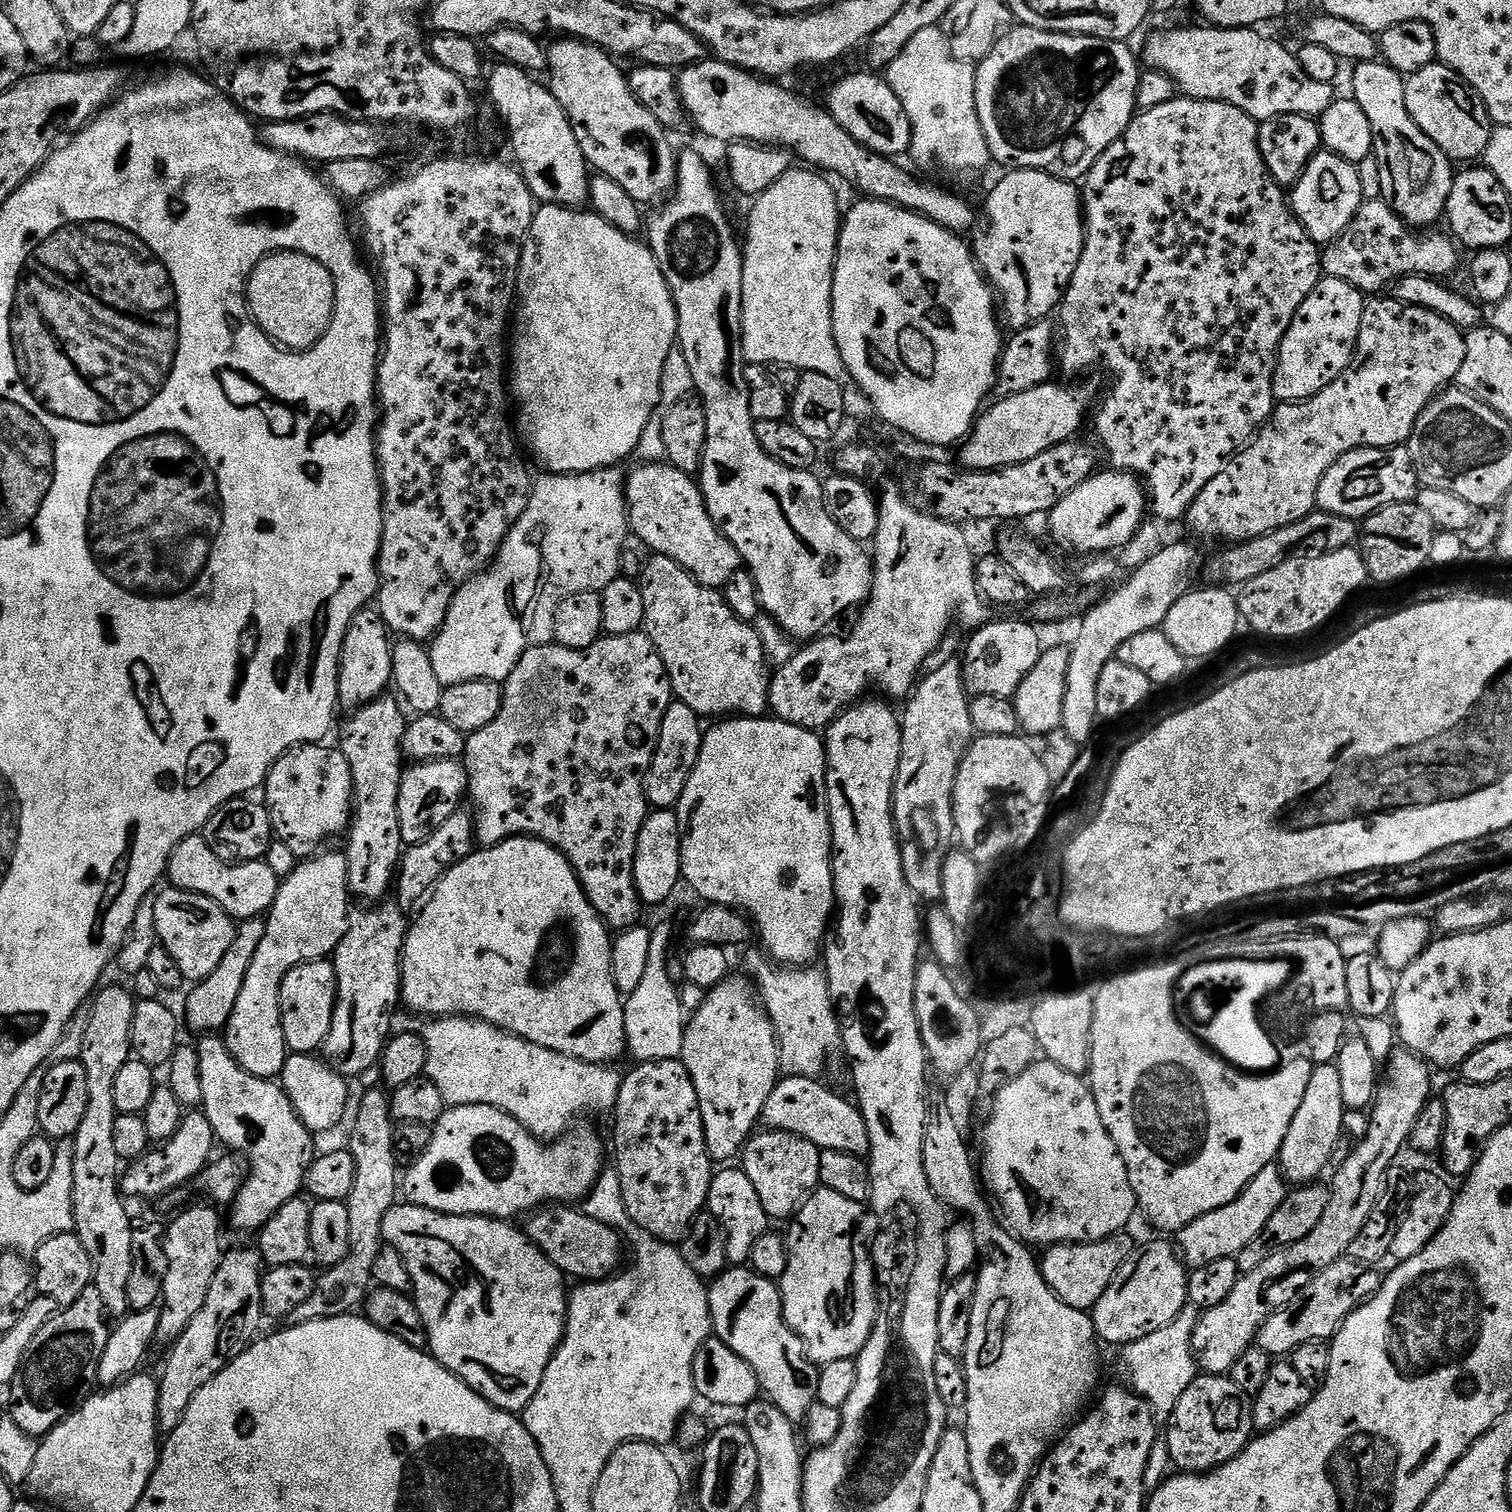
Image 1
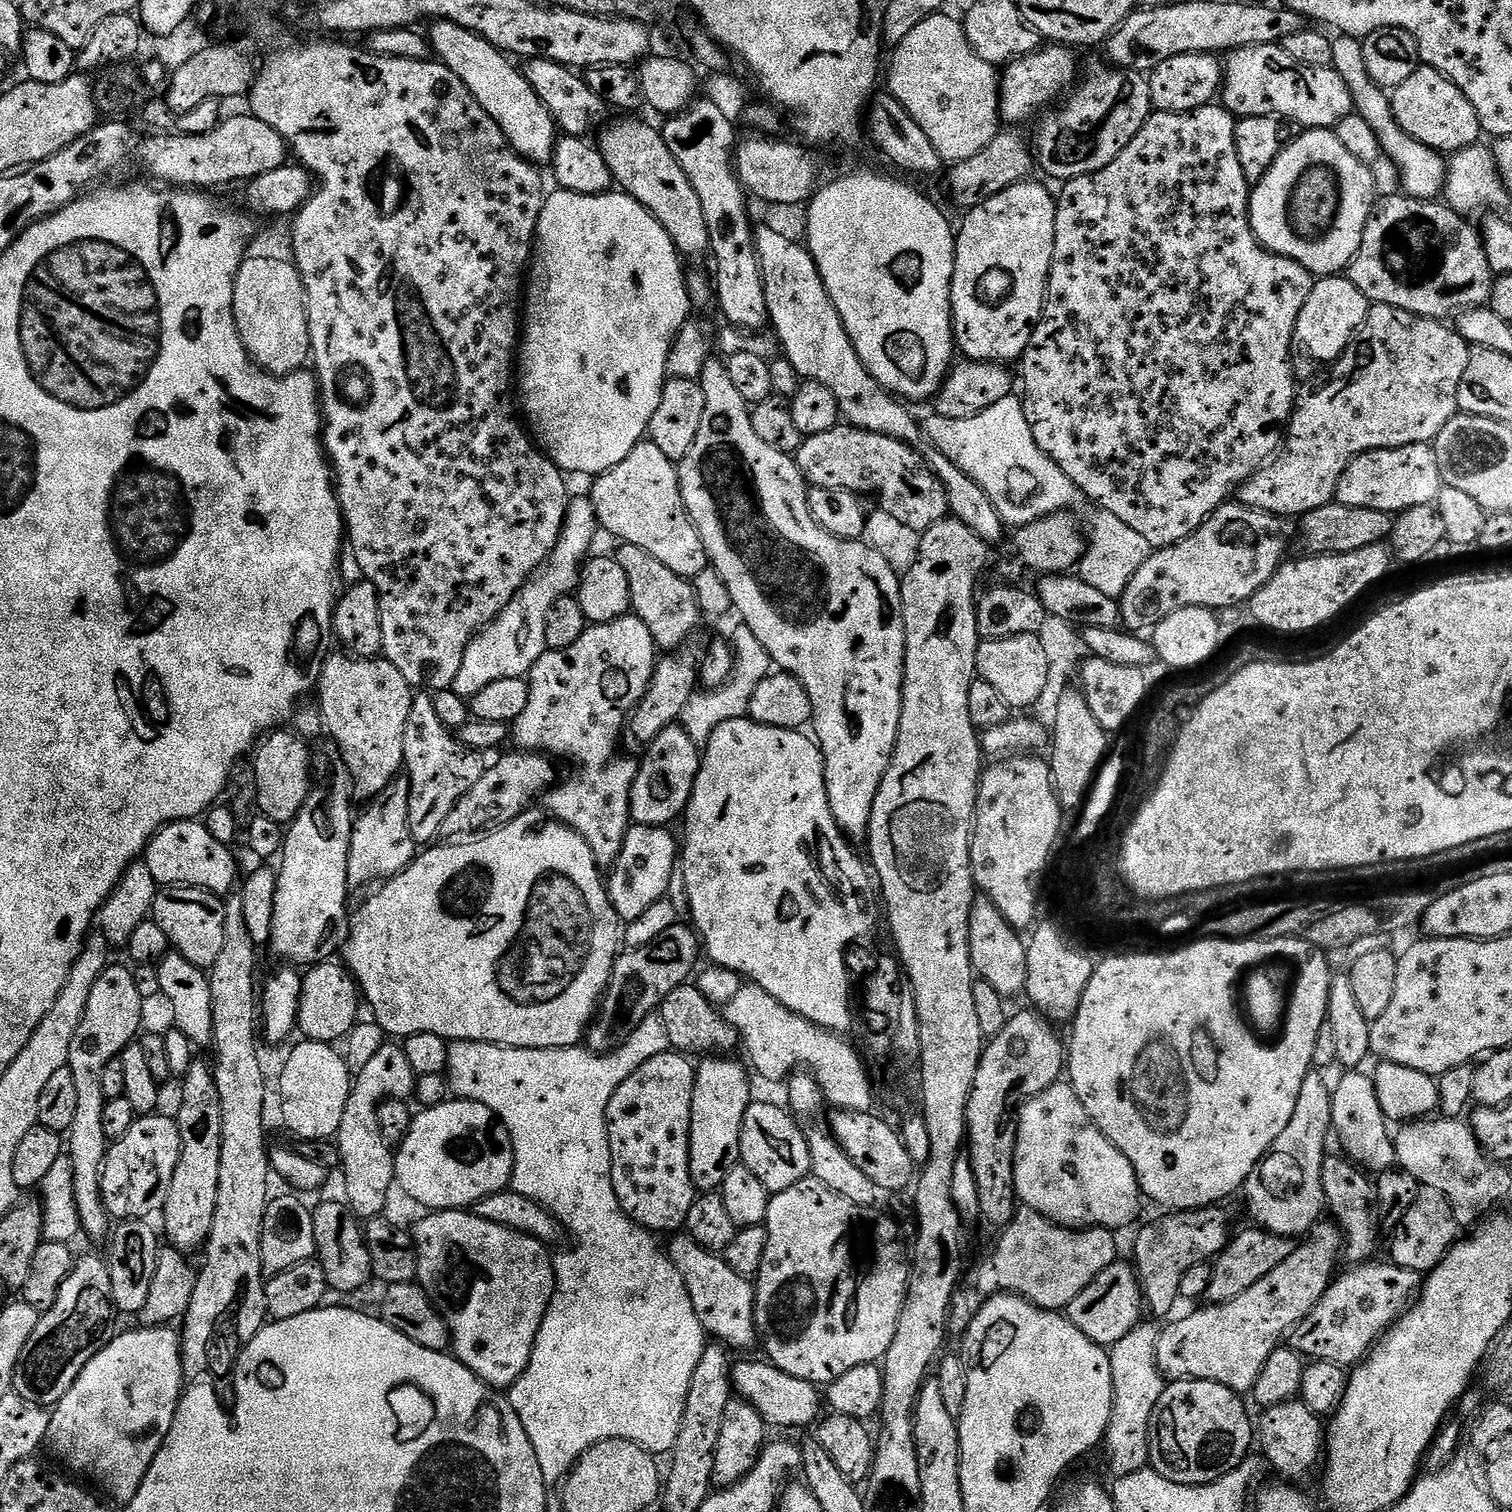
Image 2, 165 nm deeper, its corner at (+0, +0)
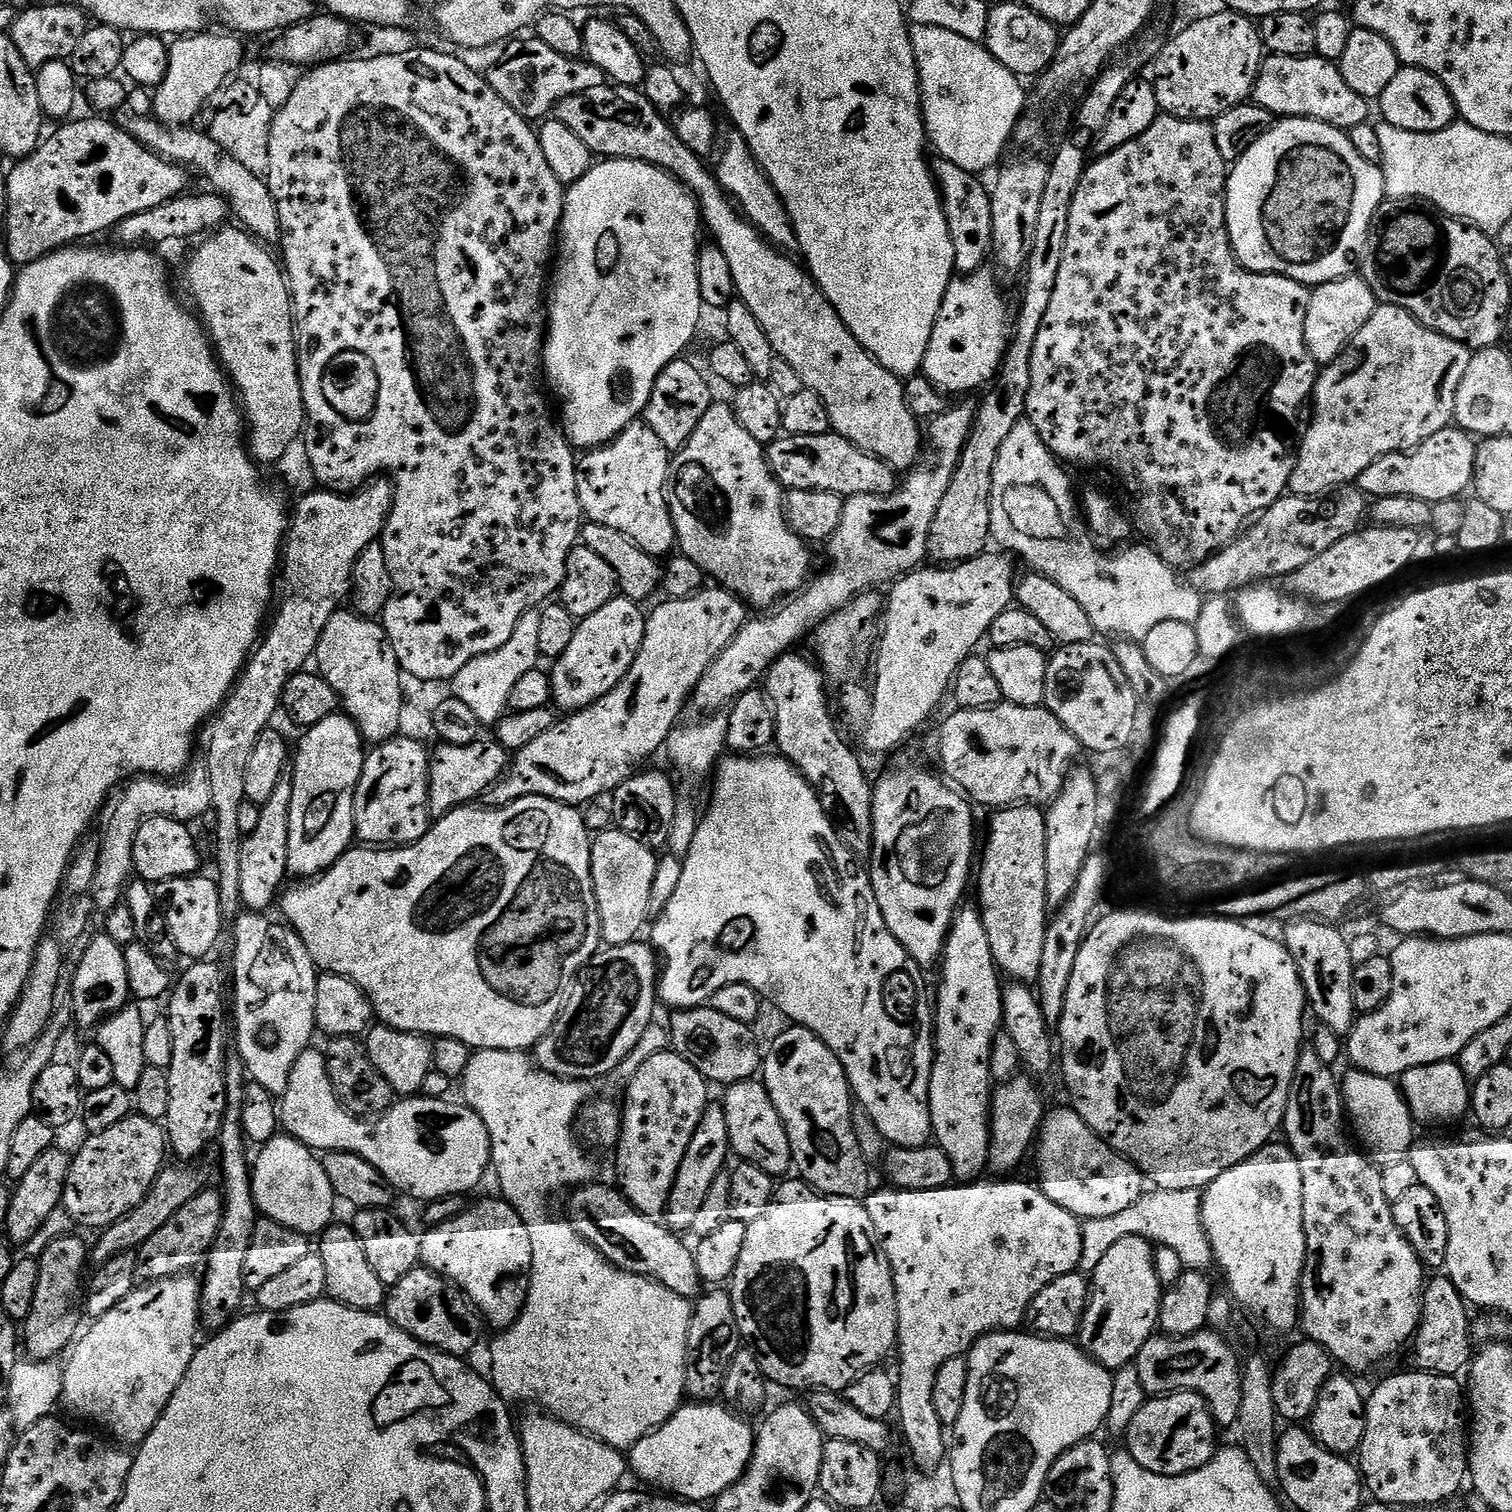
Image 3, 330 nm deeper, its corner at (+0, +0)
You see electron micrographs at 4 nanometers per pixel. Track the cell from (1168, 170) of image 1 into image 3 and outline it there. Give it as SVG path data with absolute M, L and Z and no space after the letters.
M1161 114L1155 122L1138 138L1118 146L1118 150L1107 152L1105 156L1093 159L1088 169L1082 174L1082 182L1078 182L1078 194L1074 194L1074 206L1070 206L1070 226L1066 230L1066 250L1062 250L1062 266L1058 269L1058 283L1054 285L1054 295L1050 297L1050 307L1046 310L1046 319L1042 322L1042 330L1038 330L1038 342L1034 342L1034 358L1030 358L1030 394L1028 395L1027 420L1038 430L1038 438L1046 442L1057 460L1068 464L1081 464L1084 468L1105 468L1120 479L1126 495L1132 499L1132 516L1136 519L1136 528L1143 539L1162 557L1166 563L1177 570L1191 570L1197 564L1208 560L1222 551L1236 539L1238 533L1249 523L1250 518L1259 517L1274 502L1289 491L1290 474L1294 474L1296 454L1298 451L1298 428L1296 419L1300 416L1300 407L1309 403L1312 390L1316 386L1318 365L1306 346L1306 310L1310 310L1312 297L1309 285L1299 284L1285 276L1275 276L1264 272L1252 272L1236 261L1236 255L1230 242L1230 234L1226 226L1226 190L1228 189L1228 174L1230 166L1222 158L1218 146L1214 142L1214 130L1211 123L1202 120L1179 120L1177 116Z

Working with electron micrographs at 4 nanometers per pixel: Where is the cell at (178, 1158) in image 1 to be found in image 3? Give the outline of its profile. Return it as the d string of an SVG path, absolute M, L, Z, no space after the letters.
M133 1114L118 1122L118 1126L110 1126L110 1130L89 1135L87 1139L88 1141L81 1146L80 1153L72 1156L62 1206L70 1214L73 1225L80 1227L81 1224L84 1228L103 1230L118 1223L147 1198L148 1191L166 1167L166 1132L157 1121Z

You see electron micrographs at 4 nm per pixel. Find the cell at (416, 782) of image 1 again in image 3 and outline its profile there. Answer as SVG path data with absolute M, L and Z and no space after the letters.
M479 738L468 745L437 745L431 749L428 765L428 811L436 818L479 801L510 767L510 754L492 738Z

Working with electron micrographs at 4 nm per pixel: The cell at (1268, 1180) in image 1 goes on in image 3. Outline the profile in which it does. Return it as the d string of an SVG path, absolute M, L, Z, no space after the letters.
M1142 1237L1122 1238L1122 1242L1114 1242L1110 1250L1106 1250L1102 1262L1090 1273L1090 1291L1088 1305L1080 1320L1078 1343L1084 1353L1109 1370L1117 1370L1131 1365L1136 1355L1146 1346L1151 1336L1157 1335L1160 1323L1160 1297L1162 1285L1158 1282L1158 1274L1154 1270L1154 1248Z

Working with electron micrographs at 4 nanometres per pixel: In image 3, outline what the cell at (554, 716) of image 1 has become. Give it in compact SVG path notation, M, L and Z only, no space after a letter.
M617 594L610 602L606 602L606 606L602 606L602 610L577 623L570 646L550 668L551 703L561 713L581 712L583 708L598 702L598 698L610 694L610 690L614 690L614 686L626 678L644 637L646 616L643 611L640 613L640 608L637 601Z

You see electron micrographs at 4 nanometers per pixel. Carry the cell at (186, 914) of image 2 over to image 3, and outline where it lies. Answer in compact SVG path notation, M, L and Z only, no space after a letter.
M205 874L194 876L178 876L175 880L167 880L159 884L159 891L168 895L168 909L163 909L162 920L167 925L168 934L173 939L177 953L181 957L189 956L192 962L200 962L216 948L220 940L220 931L226 928L222 918L220 905L220 886L215 879Z

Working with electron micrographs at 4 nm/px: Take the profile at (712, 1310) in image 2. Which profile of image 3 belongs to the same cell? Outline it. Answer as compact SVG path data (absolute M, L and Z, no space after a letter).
M601 1182L585 1184L567 1197L566 1219L590 1246L594 1246L608 1263L635 1276L647 1276L674 1294L696 1298L701 1295L702 1281L696 1272L696 1257L691 1247L684 1248L679 1235L651 1216L636 1212L619 1187L607 1188Z

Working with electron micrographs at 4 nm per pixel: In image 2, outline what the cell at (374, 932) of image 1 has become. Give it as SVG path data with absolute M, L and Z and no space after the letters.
M401 774L378 794L378 798L367 801L364 813L355 817L348 855L349 885L368 884L371 880L391 880L406 866L410 866L418 855L414 834L410 834L410 782Z

